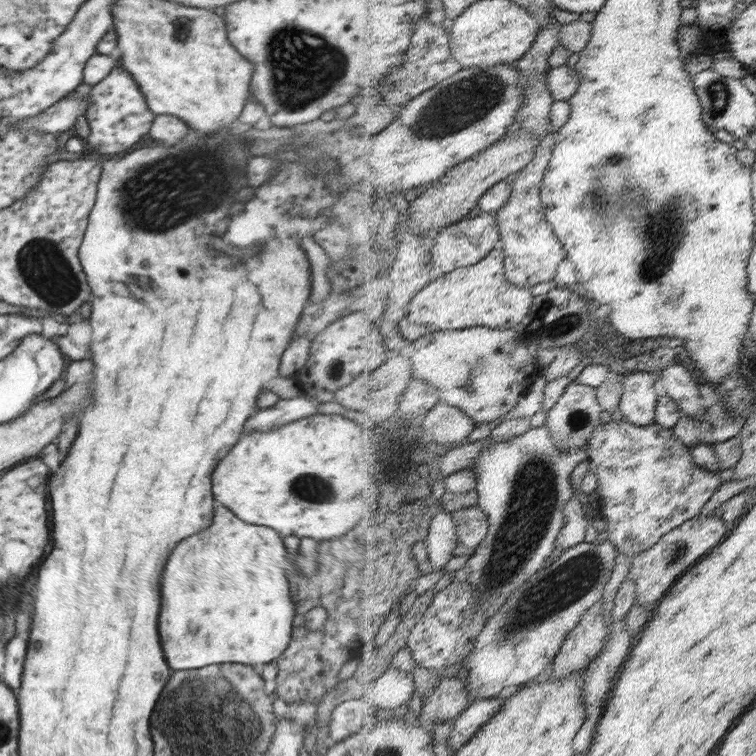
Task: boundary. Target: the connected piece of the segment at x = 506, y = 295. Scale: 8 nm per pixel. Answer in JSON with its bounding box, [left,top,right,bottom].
[400,245,535,344]

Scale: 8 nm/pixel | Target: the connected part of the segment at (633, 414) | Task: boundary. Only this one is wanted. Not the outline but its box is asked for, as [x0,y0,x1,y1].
[621,371,659,426]

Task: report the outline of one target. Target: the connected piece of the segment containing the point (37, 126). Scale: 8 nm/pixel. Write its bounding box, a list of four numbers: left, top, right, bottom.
[17,98,89,133]

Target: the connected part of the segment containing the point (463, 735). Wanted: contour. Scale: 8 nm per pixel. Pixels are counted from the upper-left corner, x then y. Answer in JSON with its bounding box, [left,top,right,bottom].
[449,697,506,752]

